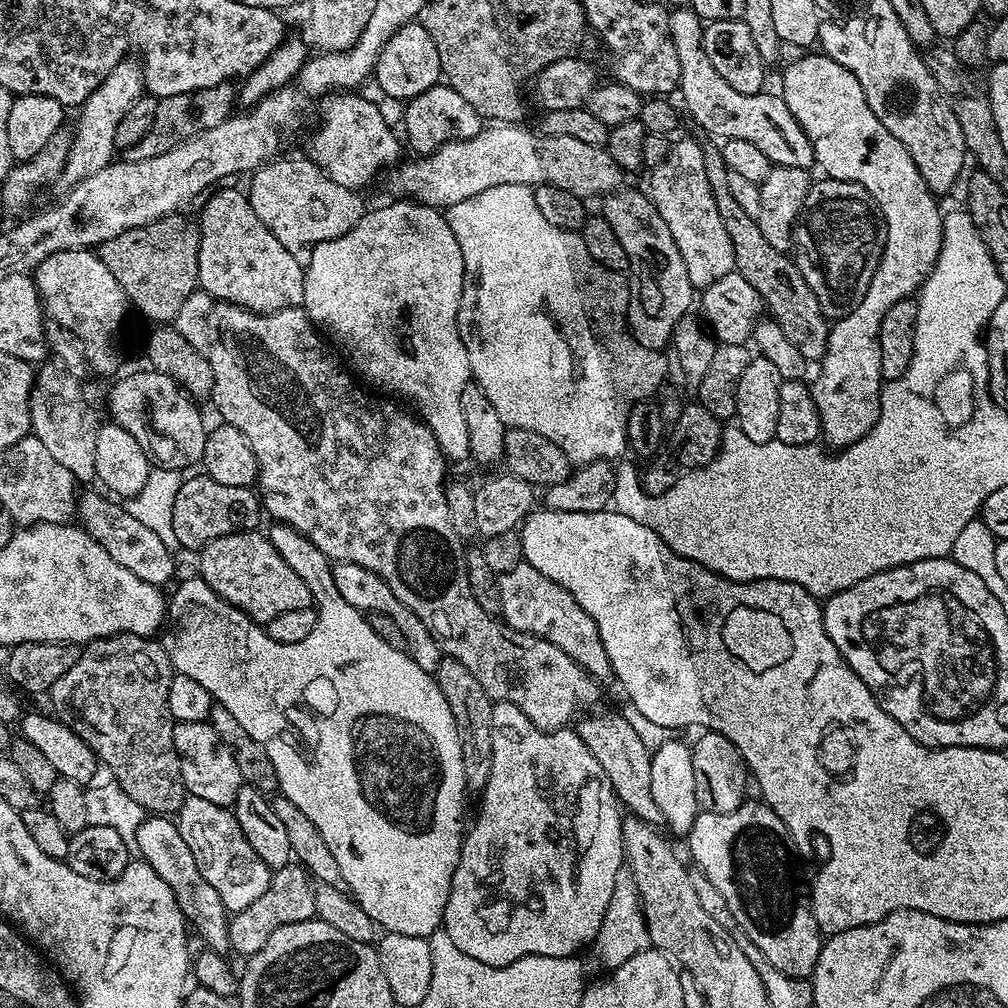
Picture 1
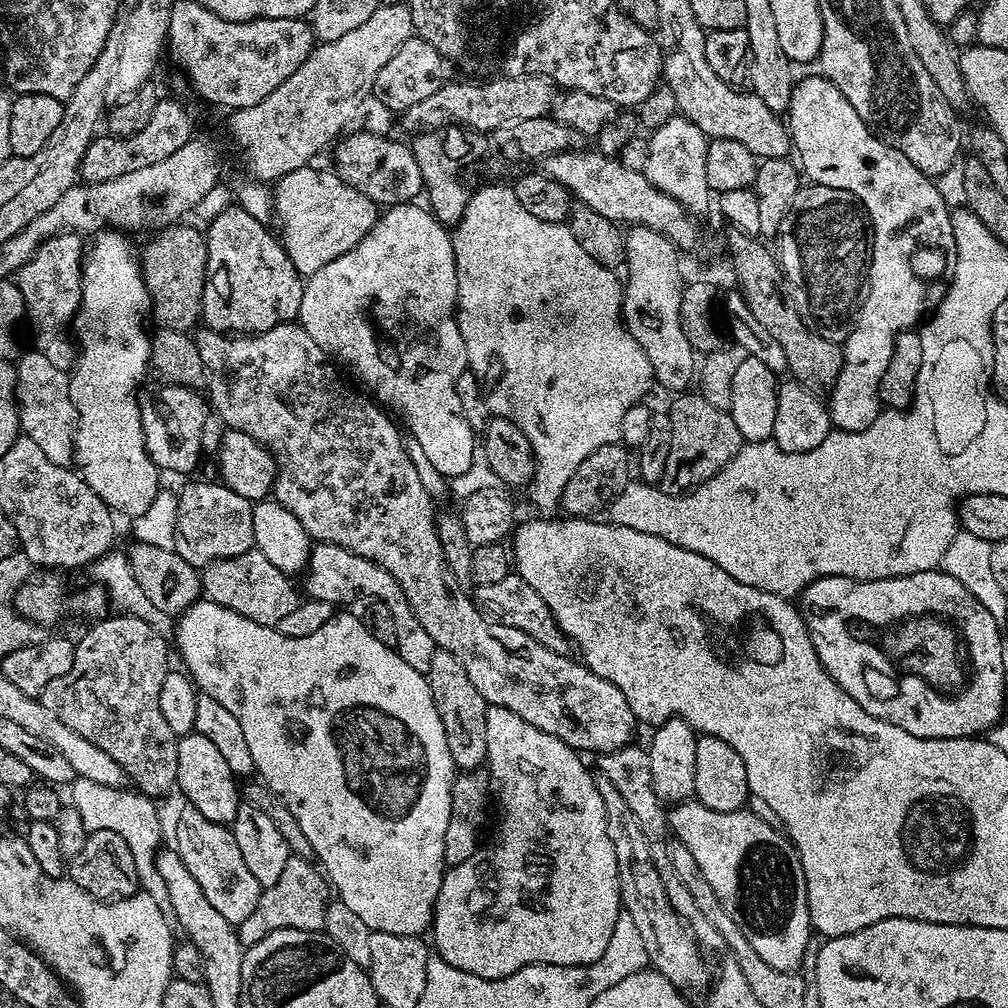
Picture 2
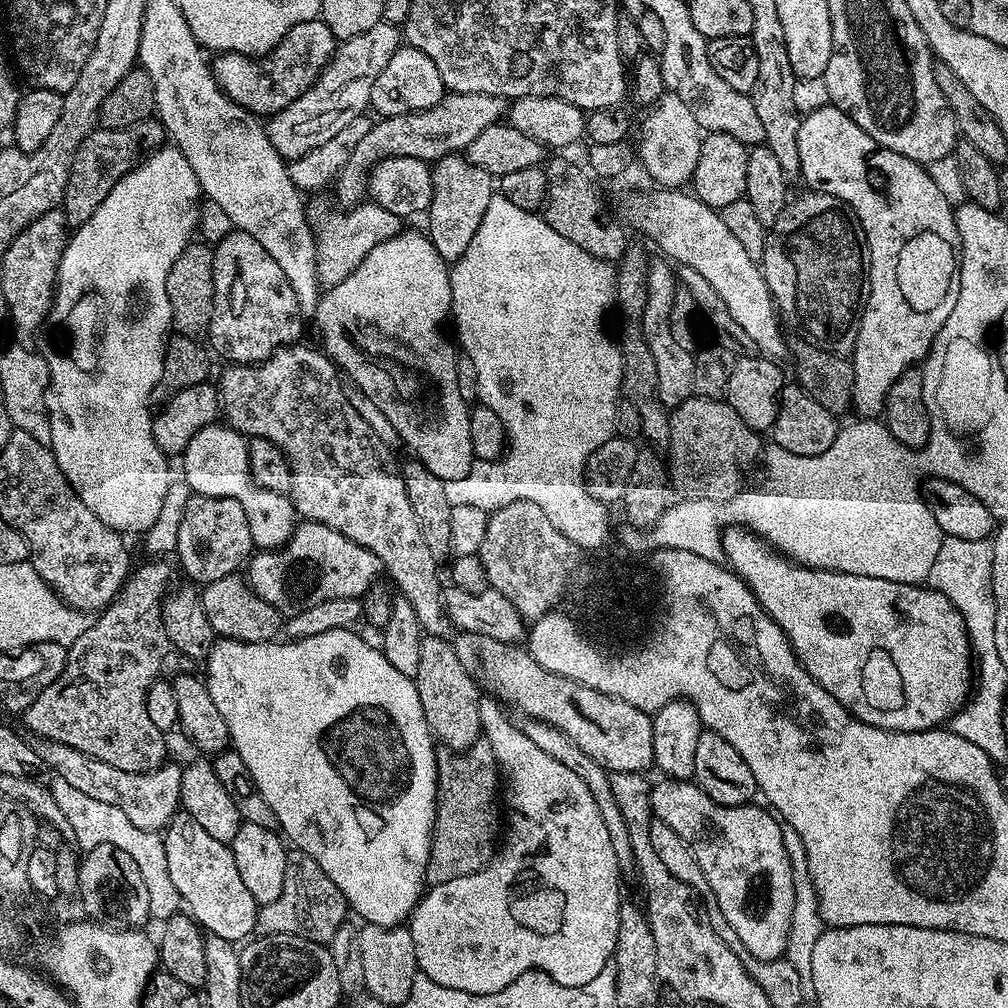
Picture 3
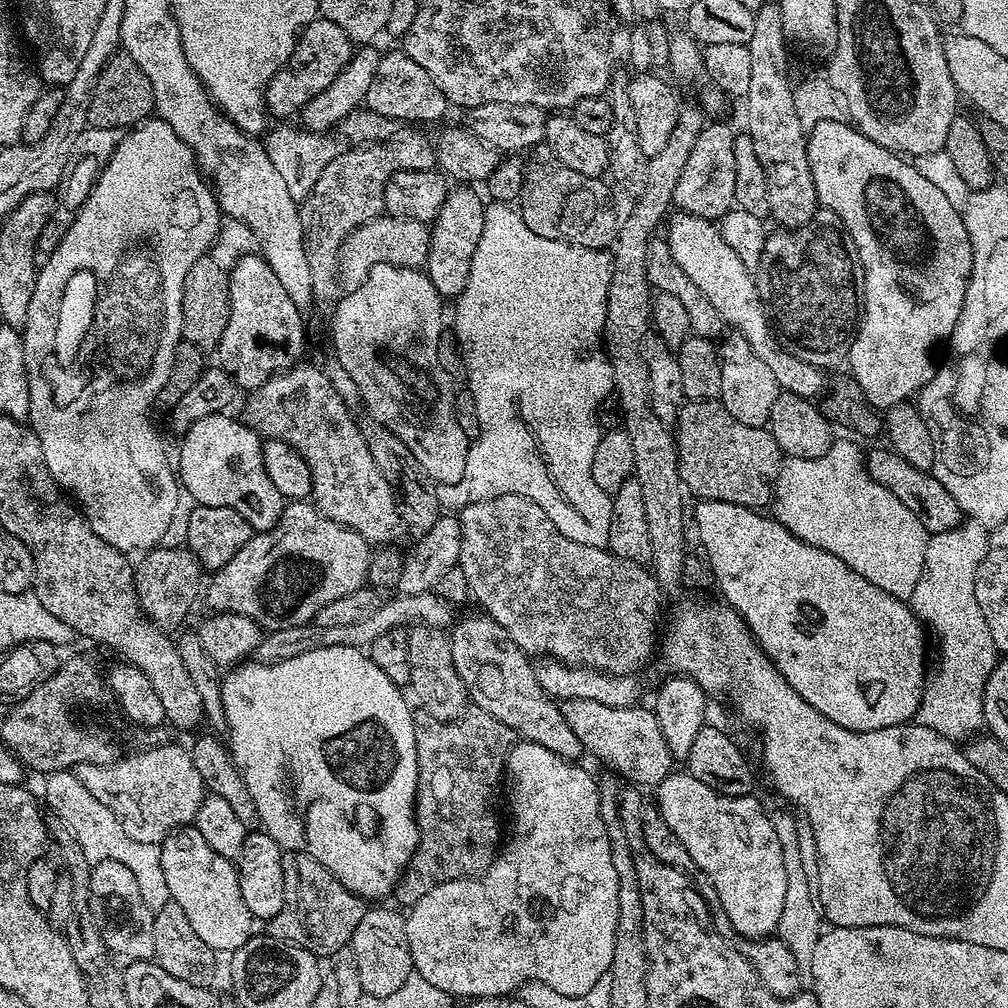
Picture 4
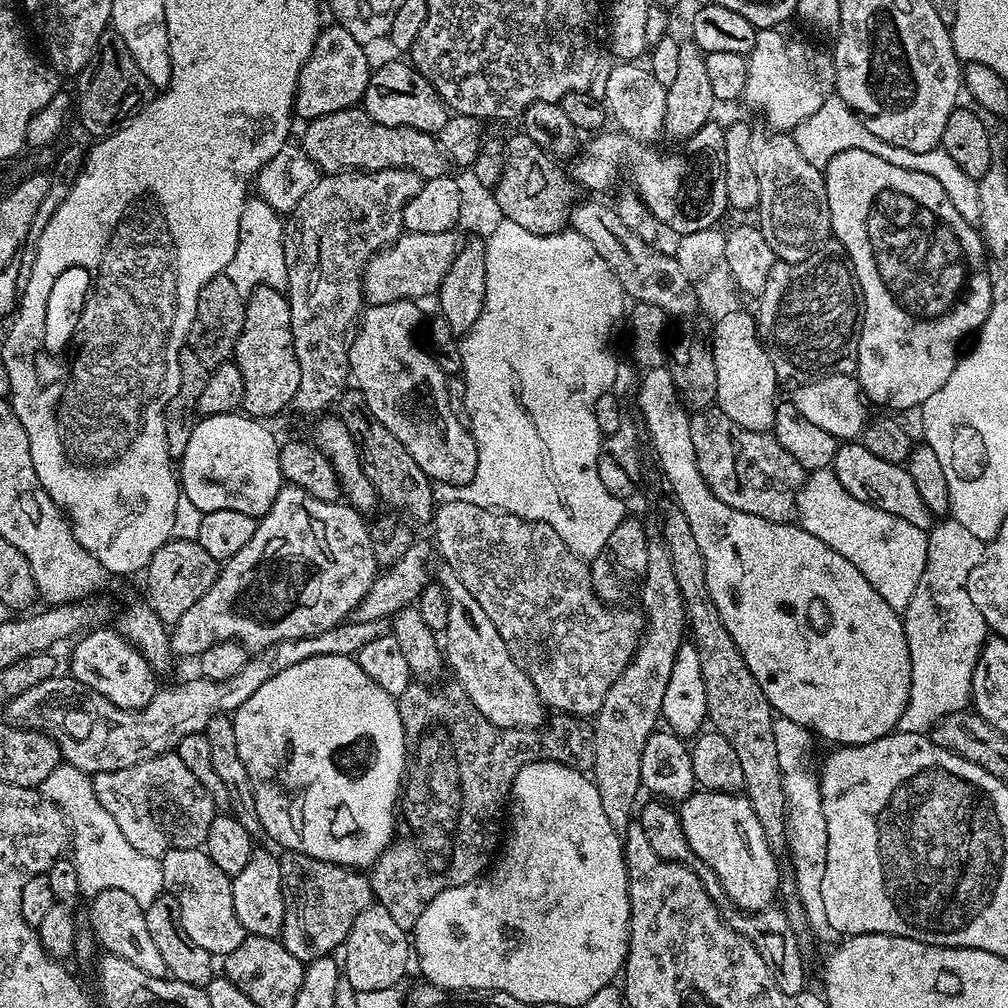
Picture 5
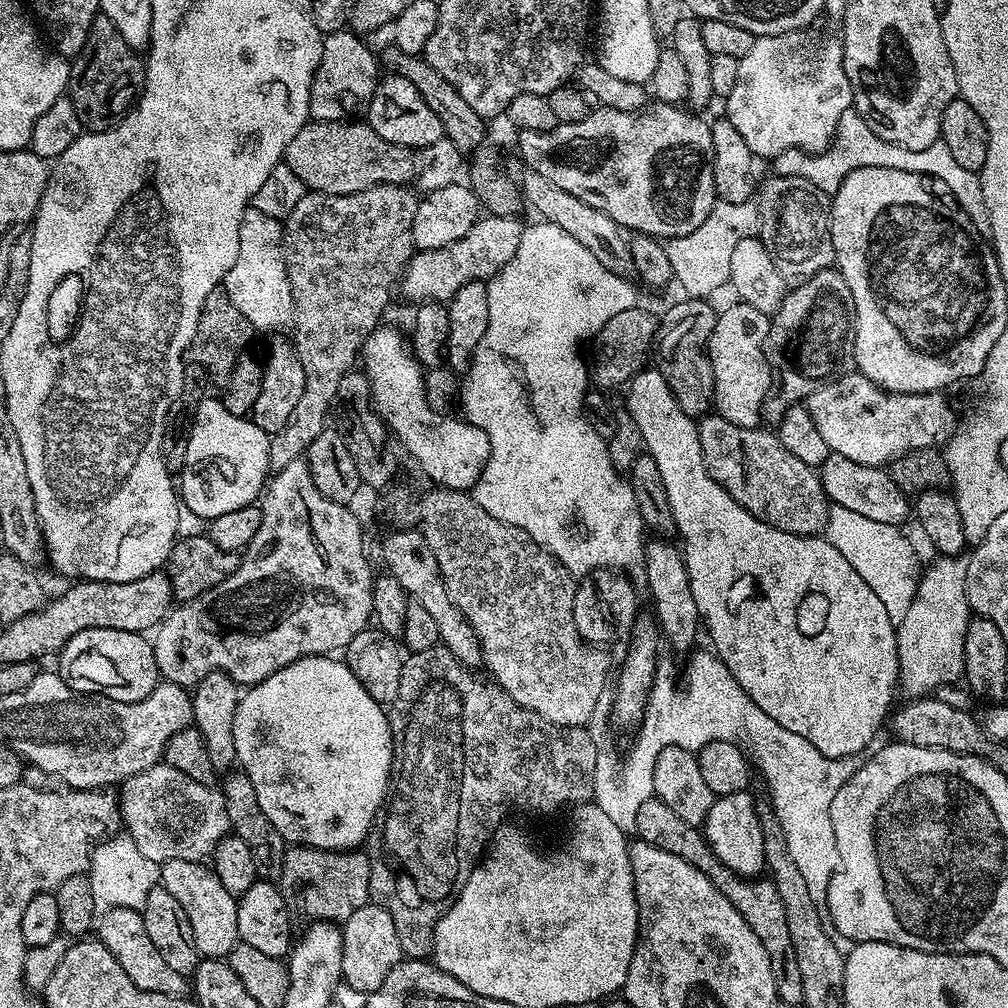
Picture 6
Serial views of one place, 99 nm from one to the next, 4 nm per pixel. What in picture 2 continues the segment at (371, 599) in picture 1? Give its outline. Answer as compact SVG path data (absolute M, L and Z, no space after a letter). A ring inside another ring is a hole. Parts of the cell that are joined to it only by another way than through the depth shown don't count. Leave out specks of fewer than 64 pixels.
M313 543L312 553L308 556L308 567L303 573L303 591L311 599L330 602L334 606L348 606L359 596L369 596L378 598L390 606L390 614L394 614L394 626L398 629L398 642L396 643L396 653L402 658L402 662L408 663L413 670L427 673L430 670L430 662L434 659L437 650L434 638L426 634L422 627L422 622L414 614L410 602L406 602L406 594L402 594L402 586L382 570L374 562L362 558L353 552L347 552L342 546L333 544Z

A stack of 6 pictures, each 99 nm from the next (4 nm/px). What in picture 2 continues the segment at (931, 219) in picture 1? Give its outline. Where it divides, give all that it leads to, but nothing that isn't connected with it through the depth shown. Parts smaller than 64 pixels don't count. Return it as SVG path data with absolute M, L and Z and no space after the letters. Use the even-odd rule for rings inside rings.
M823 74L815 75L806 77L801 84L799 81L793 87L790 106L786 113L788 131L792 133L792 147L795 155L800 155L800 160L798 159L799 167L802 169L803 175L813 184L834 186L834 190L850 190L850 194L854 194L854 198L858 198L860 205L868 211L868 219L870 221L872 261L868 267L868 293L864 299L863 306L860 308L856 325L850 330L850 334L842 345L844 349L842 370L838 374L836 381L832 383L832 387L826 396L828 413L832 419L833 429L841 432L857 432L858 430L866 430L866 426L870 426L870 422L874 422L874 418L878 418L881 414L880 383L882 382L882 374L886 374L886 366L890 366L890 354L894 352L894 342L898 338L898 334L915 329L935 309L941 298L944 297L946 288L942 281L949 275L954 263L956 243L954 242L954 230L952 229L952 213L946 206L946 202L942 202L942 194L938 194L935 179L922 174L922 170L918 170L918 166L914 166L914 162L910 162L910 158L906 158L906 154L902 154L899 148L893 146L887 139L884 139L885 141L879 140L872 133L875 131L873 131L870 125L862 122L862 118L858 118L858 110L854 110L854 106L850 106L850 102L846 102L846 94L842 94L842 90L838 90L838 86L834 86L834 82L830 82Z

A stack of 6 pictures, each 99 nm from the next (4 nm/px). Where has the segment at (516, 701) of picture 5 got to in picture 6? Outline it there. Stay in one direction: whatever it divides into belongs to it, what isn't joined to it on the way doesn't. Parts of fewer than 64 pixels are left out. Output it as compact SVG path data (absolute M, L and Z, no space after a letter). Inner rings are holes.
M417 529L391 531L382 544L382 554L388 566L389 575L394 576L409 597L423 604L438 622L441 645L450 650L463 665L469 668L480 666L483 657L480 641L445 589L441 567L438 566L433 548L426 542L423 533Z

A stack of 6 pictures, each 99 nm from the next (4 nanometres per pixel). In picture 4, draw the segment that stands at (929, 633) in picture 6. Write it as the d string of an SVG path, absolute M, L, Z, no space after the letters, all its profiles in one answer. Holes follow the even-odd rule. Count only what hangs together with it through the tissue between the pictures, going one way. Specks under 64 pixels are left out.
M961 522L954 530L931 533L924 546L922 578L918 578L918 586L914 586L914 594L910 598L912 611L920 621L927 625L931 635L932 632L936 635L936 640L940 643L940 657L936 660L936 673L933 676L931 673L924 701L921 702L914 720L915 723L942 734L946 739L957 742L964 742L975 737L985 727L984 691L998 659L996 643L990 634L990 626L986 626L986 614L982 614L982 606L978 604L976 597L976 575L978 566L982 566L988 553L989 535L989 529L975 522Z

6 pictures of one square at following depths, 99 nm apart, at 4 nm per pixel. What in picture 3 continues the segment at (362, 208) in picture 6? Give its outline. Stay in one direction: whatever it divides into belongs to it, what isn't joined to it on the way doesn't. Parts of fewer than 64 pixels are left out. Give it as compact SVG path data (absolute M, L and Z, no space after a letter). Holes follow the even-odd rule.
M448 92L445 94L442 99L439 100L434 106L430 106L426 110L418 110L417 112L411 112L410 114L398 114L397 116L386 116L380 119L377 119L370 130L363 135L358 143L358 146L351 151L350 158L347 159L346 164L342 166L340 172L335 175L334 187L336 186L336 200L337 205L340 206L351 206L353 204L359 204L365 199L366 193L368 191L368 175L371 174L373 166L378 162L382 162L386 158L391 156L405 156L406 158L414 158L415 160L422 160L425 162L435 162L441 159L443 156L449 154L459 153L461 150L467 149L470 142L474 142L474 138L478 138L478 134L482 134L482 130L486 130L486 126L497 123L505 115L506 112L506 101L503 96L491 96L490 94L462 94L461 92Z

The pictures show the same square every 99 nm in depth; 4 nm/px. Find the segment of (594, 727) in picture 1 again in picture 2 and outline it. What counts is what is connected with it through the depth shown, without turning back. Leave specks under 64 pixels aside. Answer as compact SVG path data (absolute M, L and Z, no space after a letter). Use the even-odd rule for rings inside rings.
M629 746L627 748L619 748L613 752L603 753L599 757L600 767L598 772L610 778L611 784L622 794L623 801L630 806L630 810L634 813L634 818L638 818L638 826L642 826L642 834L646 834L646 842L650 846L650 854L654 858L654 866L658 870L658 874L664 883L666 890L666 898L670 902L670 906L674 906L674 910L681 918L690 919L690 931L696 937L696 943L705 949L724 948L724 939L722 934L718 934L718 930L714 930L714 926L710 926L710 918L706 918L698 910L698 902L694 902L694 897L690 895L690 890L686 890L686 886L682 886L682 882L678 882L678 874L674 874L674 866L670 866L670 854L668 853L668 842L670 839L670 829L668 827L669 809L665 807L658 798L658 794L654 794L654 778L650 774L650 758L648 757L647 747Z

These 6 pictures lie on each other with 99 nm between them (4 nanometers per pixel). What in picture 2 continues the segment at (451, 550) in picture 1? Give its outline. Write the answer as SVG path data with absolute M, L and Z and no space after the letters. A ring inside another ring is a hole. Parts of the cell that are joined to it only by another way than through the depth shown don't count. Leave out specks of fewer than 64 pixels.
M299 322L279 324L259 334L225 334L204 326L195 333L194 339L198 346L198 354L202 354L202 362L208 371L206 396L215 415L217 412L225 420L228 428L242 430L242 434L250 434L250 438L254 438L276 457L274 499L282 506L286 506L286 510L290 510L290 514L294 514L294 518L298 518L298 522L302 522L302 526L308 531L308 535L312 537L313 541L342 546L347 552L353 552L382 566L382 570L386 570L386 574L390 574L390 578L394 578L394 582L398 582L398 586L402 586L402 594L406 594L406 602L410 602L410 606L414 610L418 622L422 622L426 634L430 634L430 638L434 638L437 649L449 651L458 658L462 666L466 668L471 682L474 682L479 693L482 694L482 698L487 700L491 707L505 708L518 714L518 718L530 722L530 726L538 726L538 730L566 742L571 748L584 754L587 752L596 752L595 754L613 752L619 748L627 748L633 743L632 735L635 734L636 728L638 729L638 721L630 710L630 702L626 702L622 690L618 690L618 686L614 686L614 682L610 682L606 678L598 678L598 674L591 672L579 659L571 660L568 656L559 656L561 653L557 649L546 647L530 634L526 634L514 626L506 626L495 618L489 618L478 607L475 599L461 588L458 578L454 578L452 568L442 554L442 542L438 542L438 530L436 529L438 512L437 509L432 509L434 501L422 486L414 464L407 456L407 450L404 448L405 437L402 435L397 421L367 395L359 396L354 389L344 385L343 378L336 373L337 365L333 363L327 352L321 350L318 342L314 342L314 338L310 338L310 334L306 334L306 330Z

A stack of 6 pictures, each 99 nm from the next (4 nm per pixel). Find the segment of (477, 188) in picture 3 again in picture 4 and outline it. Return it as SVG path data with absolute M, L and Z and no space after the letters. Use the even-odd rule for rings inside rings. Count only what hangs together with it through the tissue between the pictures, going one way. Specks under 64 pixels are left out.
M456 186L451 189L442 202L435 220L430 225L432 249L428 251L426 271L434 290L445 298L455 298L462 294L466 278L470 278L470 264L474 262L474 250L478 250L478 238L482 238L486 204L472 186Z

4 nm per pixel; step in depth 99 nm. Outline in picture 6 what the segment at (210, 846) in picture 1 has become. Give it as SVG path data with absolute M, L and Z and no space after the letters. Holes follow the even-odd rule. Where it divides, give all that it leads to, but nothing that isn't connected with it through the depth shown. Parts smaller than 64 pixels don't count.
M166 861L160 864L159 883L166 890L170 890L170 894L174 894L174 898L178 898L182 910L186 910L186 918L190 918L190 930L194 930L194 942L198 946L201 957L227 958L240 940L238 910L236 909L238 900L237 897L230 894L230 890L226 890L226 886L222 886L222 882L218 882L211 867L207 863L198 861Z

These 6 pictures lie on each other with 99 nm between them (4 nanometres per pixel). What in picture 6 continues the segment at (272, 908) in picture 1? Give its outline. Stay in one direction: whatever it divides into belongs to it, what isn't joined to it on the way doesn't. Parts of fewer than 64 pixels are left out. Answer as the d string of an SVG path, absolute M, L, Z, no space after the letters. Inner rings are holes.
M292 846L285 851L278 884L289 913L297 921L327 922L340 926L350 918L350 914L354 914L354 910L369 903L370 858L364 850L331 852Z

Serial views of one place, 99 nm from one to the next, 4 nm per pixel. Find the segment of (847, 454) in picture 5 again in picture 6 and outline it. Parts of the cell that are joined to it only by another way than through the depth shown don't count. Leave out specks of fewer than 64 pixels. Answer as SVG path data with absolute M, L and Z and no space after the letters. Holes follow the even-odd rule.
M829 452L826 462L819 469L820 481L824 493L832 504L842 506L846 510L854 510L854 514L863 514L870 522L886 522L897 526L910 516L909 497L897 486L891 475L884 468L875 468L865 464L850 462L850 458L842 458L842 454Z

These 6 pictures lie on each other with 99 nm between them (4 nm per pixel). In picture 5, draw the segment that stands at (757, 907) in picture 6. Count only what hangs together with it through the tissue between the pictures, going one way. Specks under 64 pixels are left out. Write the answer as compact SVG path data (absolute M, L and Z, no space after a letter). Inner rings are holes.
M652 798L649 804L641 803L638 808L638 822L642 826L642 834L646 834L646 842L650 842L650 847L653 848L654 854L658 854L658 858L680 864L698 877L706 894L710 894L710 898L716 903L716 908L728 921L728 925L748 939L758 950L758 954L762 954L778 990L791 996L805 991L804 956L800 953L800 944L796 941L795 930L792 929L793 921L787 911L780 909L779 912L779 907L776 906L766 908L762 912L743 912L742 909L737 908L722 890L722 882L718 882L718 874L714 874L714 870L710 870L710 866L706 866L706 862L702 862L702 858L694 854L694 850L690 850L690 842L686 842L686 834L682 830L679 811L669 806L663 799Z

